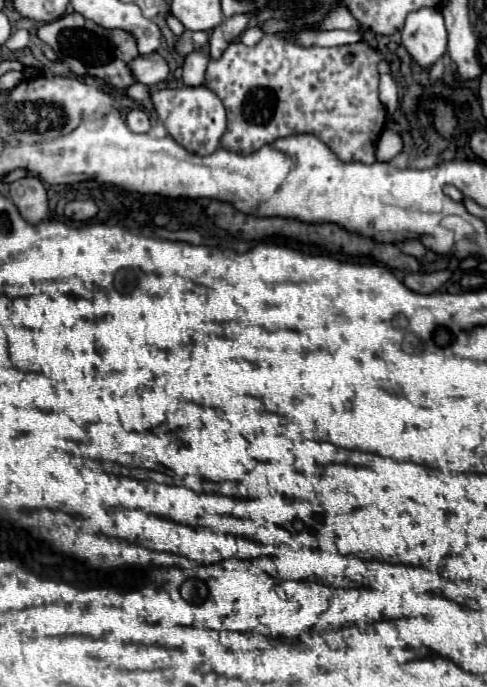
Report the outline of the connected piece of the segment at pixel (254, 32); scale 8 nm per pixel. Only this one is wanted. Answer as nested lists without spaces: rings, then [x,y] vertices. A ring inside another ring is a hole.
[[[256,25],[256,27],[248,27],[244,33],[242,33],[242,37],[240,37],[240,41],[244,43],[244,45],[256,45],[260,39],[262,39],[262,35],[264,35],[264,31]]]

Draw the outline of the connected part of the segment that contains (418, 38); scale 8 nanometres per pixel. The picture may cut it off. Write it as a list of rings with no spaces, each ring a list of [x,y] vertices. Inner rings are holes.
[[[422,7],[406,17],[402,45],[420,67],[432,67],[446,53],[446,27],[440,9]]]

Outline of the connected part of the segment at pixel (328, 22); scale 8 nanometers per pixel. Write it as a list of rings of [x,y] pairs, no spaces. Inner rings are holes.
[[[340,7],[336,11],[332,11],[320,25],[320,29],[358,29],[356,19],[350,15],[348,9]]]

